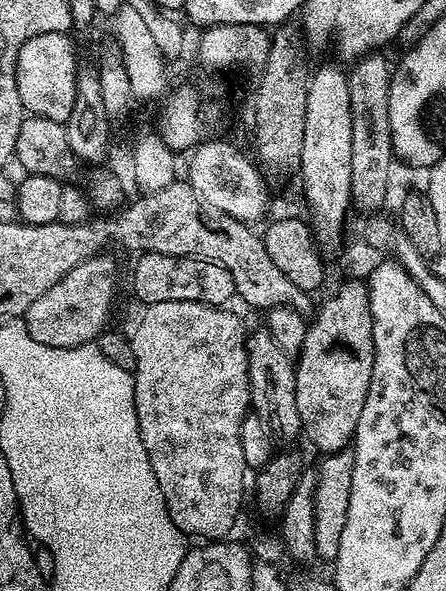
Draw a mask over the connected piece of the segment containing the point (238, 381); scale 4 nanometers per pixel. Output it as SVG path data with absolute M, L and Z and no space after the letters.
M171 301L170 303L154 303L147 306L143 310L144 314L140 317L140 322L136 325L136 330L130 333L130 340L134 347L134 359L136 360L136 368L134 370L134 395L132 396L132 404L138 415L138 427L140 428L140 434L142 435L142 443L146 447L146 455L150 455L150 467L154 467L154 479L158 483L160 488L160 494L164 497L164 502L168 508L168 514L170 519L174 523L174 527L178 527L180 532L192 537L204 537L200 539L224 539L229 536L228 532L236 525L236 520L240 517L240 504L244 501L244 473L249 472L246 459L242 459L242 439L240 438L240 432L242 431L242 419L249 416L250 406L252 404L252 396L250 395L250 383L248 382L248 353L244 349L244 343L246 340L246 329L240 326L240 321L231 313L231 308L221 307L218 305L203 305L202 303L194 303L193 301Z

